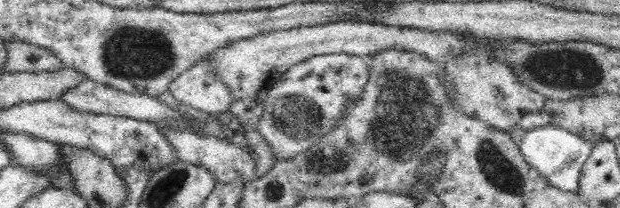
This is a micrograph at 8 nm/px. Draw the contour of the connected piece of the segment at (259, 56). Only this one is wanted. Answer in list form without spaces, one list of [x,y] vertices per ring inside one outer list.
[[[349,20],[331,22],[317,26],[297,26],[293,29],[261,31],[251,37],[241,37],[226,45],[213,49],[213,53],[200,59],[201,64],[210,65],[210,72],[218,77],[218,81],[226,86],[232,101],[229,113],[235,118],[236,129],[240,140],[248,149],[256,153],[256,175],[267,173],[275,163],[272,145],[265,141],[261,132],[261,119],[264,109],[269,103],[269,91],[281,76],[296,65],[311,57],[319,55],[346,54],[365,58],[373,57],[379,50],[387,46],[396,46],[397,49],[416,50],[425,54],[433,61],[446,63],[453,50],[461,49],[465,40],[449,35],[433,35],[431,32],[417,31],[417,28],[397,28],[379,24],[355,24]]]

